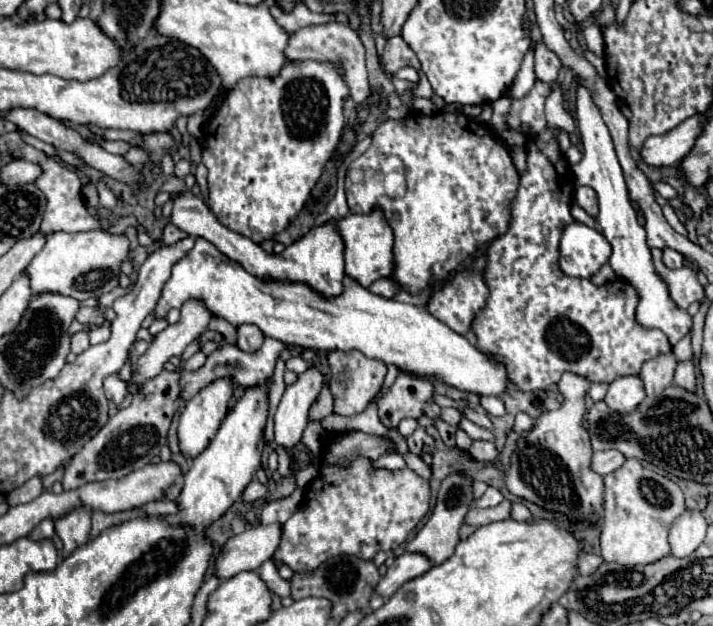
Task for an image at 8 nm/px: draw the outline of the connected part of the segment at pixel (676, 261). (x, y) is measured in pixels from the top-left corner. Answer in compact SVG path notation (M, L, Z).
M664 249L664 263L670 267L670 269L678 269L684 265L684 257L676 251L676 249Z

